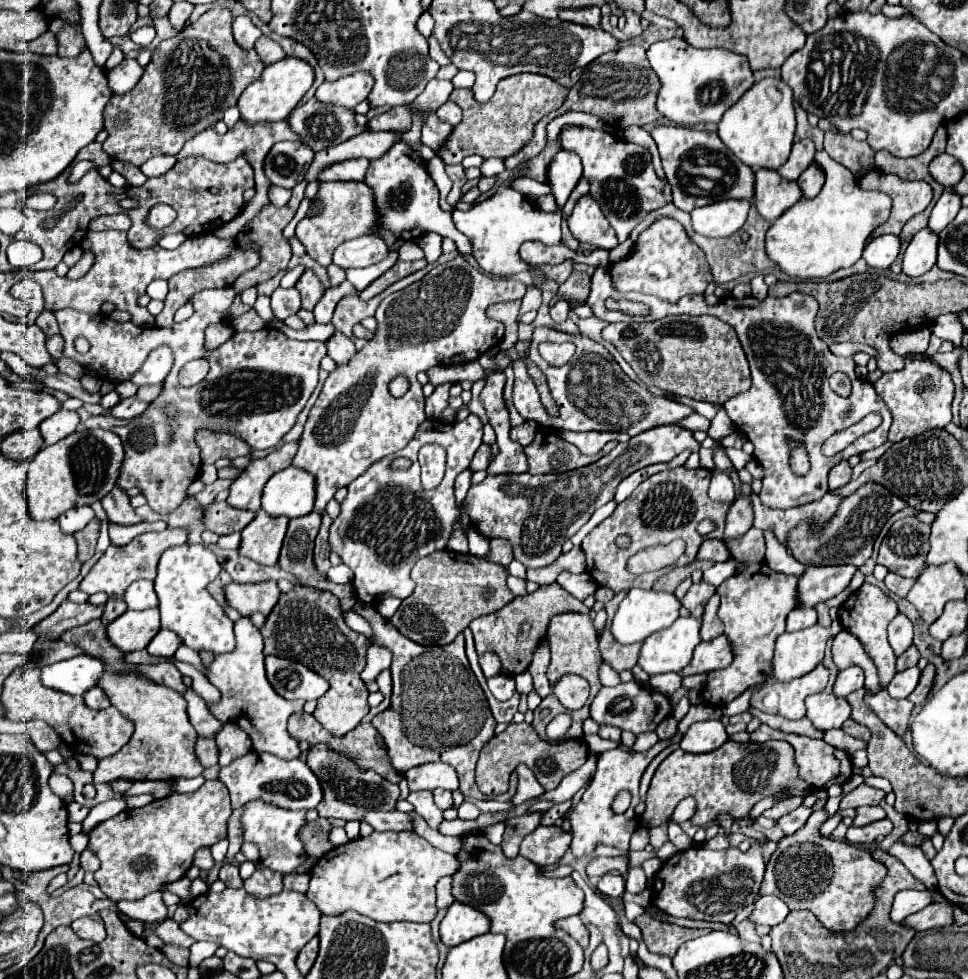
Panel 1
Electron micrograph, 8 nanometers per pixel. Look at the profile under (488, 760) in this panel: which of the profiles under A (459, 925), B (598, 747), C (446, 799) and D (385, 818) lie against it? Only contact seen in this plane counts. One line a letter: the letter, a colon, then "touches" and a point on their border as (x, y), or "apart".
A: apart
B: touches (586, 743)
C: apart
D: apart

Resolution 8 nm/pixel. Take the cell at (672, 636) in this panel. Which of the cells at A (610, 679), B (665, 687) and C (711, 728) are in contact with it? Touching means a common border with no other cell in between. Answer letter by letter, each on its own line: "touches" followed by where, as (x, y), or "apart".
A: apart
B: touches (665, 673)
C: apart

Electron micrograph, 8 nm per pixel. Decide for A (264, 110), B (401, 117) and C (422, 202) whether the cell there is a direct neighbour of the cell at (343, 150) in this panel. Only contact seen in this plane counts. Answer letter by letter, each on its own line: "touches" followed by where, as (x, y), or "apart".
A: apart
B: touches (385, 130)
C: touches (384, 154)

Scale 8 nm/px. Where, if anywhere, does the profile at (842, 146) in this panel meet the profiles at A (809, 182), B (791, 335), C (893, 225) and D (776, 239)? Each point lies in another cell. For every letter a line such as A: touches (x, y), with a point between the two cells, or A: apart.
A: apart
B: apart
C: touches (866, 172)
D: touches (840, 163)

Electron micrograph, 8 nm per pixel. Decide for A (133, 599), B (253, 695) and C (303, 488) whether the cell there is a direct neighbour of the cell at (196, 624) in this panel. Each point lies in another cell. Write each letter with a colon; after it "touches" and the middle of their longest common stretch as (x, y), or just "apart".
A: touches (155, 593)
B: touches (235, 643)
C: apart

